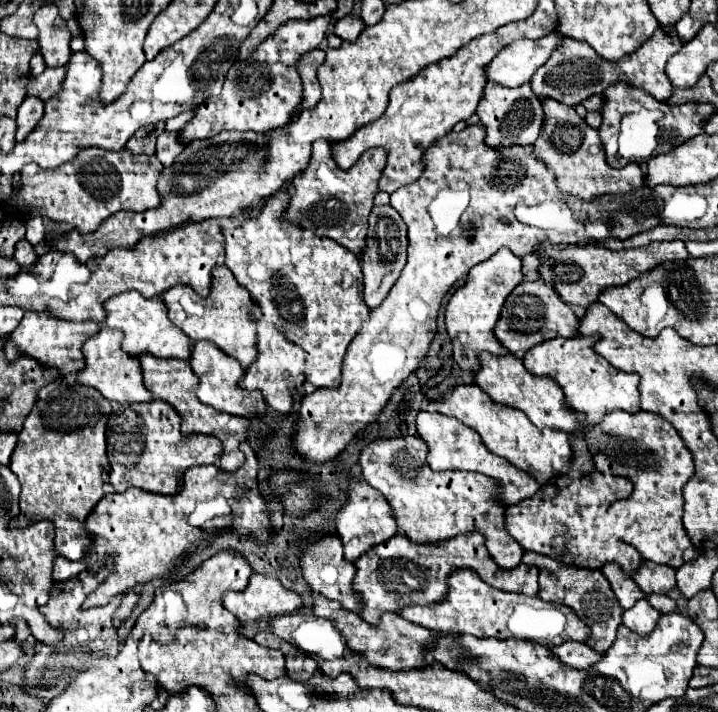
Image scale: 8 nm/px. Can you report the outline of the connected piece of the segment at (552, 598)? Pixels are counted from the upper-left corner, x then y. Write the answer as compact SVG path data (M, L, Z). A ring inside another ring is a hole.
M525 551L523 561L531 563L539 569L539 597L549 603L569 605L591 629L591 637L585 643L589 647L593 647L595 651L601 651L601 653L607 651L611 647L611 643L615 641L615 633L617 633L617 627L621 625L623 609L621 609L609 581L605 579L605 575L599 569L591 571L591 569L575 567L575 565L565 565L551 557L545 557L539 553L529 553L529 551Z

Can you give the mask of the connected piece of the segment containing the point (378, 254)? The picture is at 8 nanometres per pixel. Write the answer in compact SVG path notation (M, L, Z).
M391 205L373 207L369 215L369 231L367 231L367 247L361 253L363 263L363 299L369 309L381 305L381 301L391 291L393 283L397 281L401 269L405 267L407 259L407 225L403 223L401 215Z

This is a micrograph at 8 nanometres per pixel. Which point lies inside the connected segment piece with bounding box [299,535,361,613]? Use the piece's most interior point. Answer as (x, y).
(326, 572)

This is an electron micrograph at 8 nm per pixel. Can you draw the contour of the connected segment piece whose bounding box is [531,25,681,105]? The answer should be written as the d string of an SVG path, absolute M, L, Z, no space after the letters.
M659 25L653 37L647 39L639 49L635 49L631 55L625 55L619 61L605 61L587 43L575 41L571 37L563 37L561 47L553 51L549 61L541 69L537 69L537 73L531 77L531 85L541 99L555 99L565 105L579 105L581 101L593 95L601 95L609 85L615 83L627 83L639 87L651 97L655 97L657 101L665 101L673 91L673 85L665 75L665 61L671 55L675 55L679 49L681 49L681 41L675 29L663 25Z

